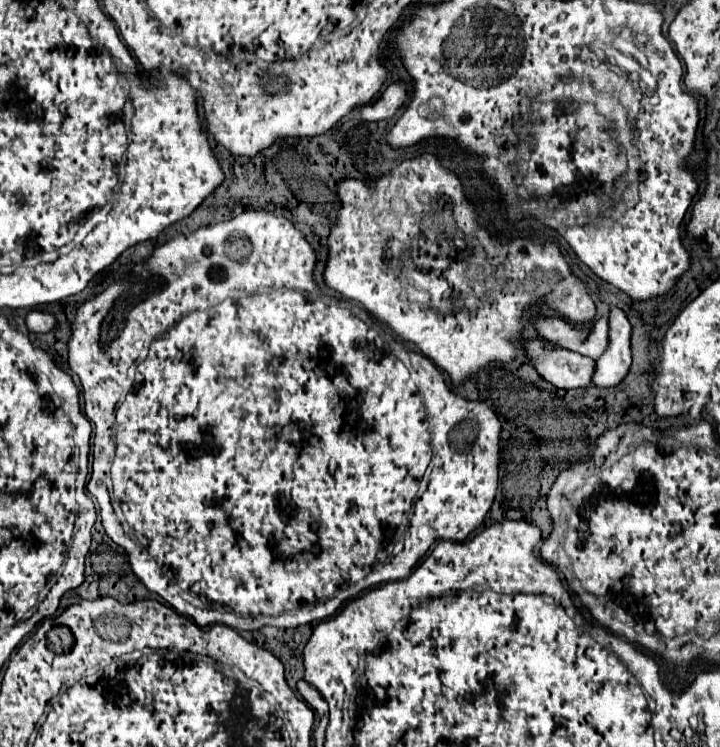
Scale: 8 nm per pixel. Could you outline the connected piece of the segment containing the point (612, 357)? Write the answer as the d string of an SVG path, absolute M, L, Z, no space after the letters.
M609 307L609 347L599 359L595 359L595 387L615 387L623 381L631 365L629 345L631 323L627 321L627 315L617 307Z

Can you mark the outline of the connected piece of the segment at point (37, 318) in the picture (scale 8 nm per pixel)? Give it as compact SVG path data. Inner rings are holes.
M31 311L25 321L27 321L29 331L33 331L33 333L49 333L57 327L55 317L49 313L43 313L43 311Z

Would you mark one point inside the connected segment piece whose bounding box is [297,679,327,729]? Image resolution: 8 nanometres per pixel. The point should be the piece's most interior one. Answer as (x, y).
(311, 696)

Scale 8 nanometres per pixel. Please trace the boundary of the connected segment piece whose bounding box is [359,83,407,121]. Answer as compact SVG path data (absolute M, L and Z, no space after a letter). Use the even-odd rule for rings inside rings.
M391 83L381 97L375 101L361 105L361 121L381 121L381 119L391 119L395 111L407 101L407 89L401 83Z

